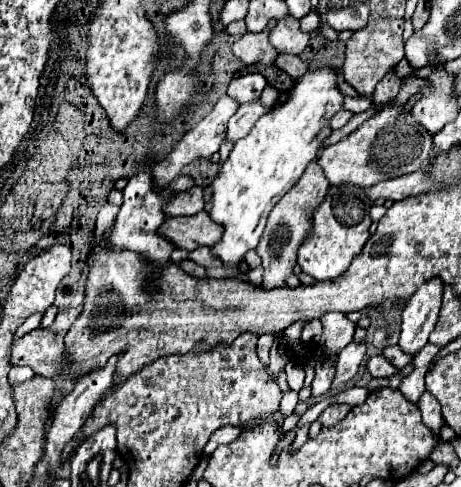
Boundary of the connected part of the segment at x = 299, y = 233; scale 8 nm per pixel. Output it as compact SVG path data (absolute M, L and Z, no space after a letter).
M315 156L315 160L307 166L307 172L303 172L303 176L297 180L297 184L271 210L271 216L267 220L267 228L265 228L265 232L261 236L261 242L257 246L257 254L263 260L263 268L265 268L263 288L283 286L283 278L293 272L293 266L297 264L297 250L311 230L309 214L321 204L321 200L327 194L329 180L323 176L323 170L319 168L317 160L319 158Z

